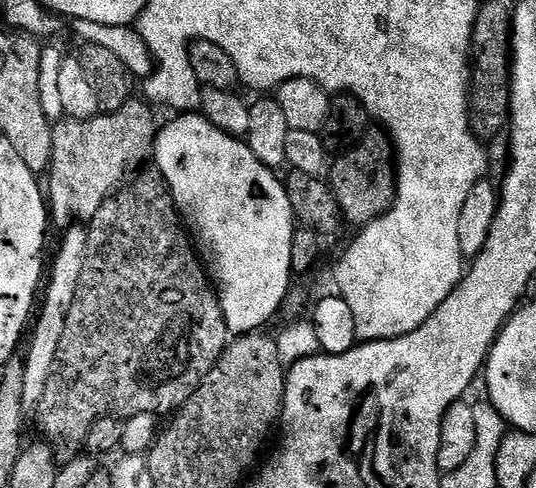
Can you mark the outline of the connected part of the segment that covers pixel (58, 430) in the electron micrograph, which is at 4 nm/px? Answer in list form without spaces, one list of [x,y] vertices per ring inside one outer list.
[[[149,167],[138,172],[128,184],[118,189],[113,196],[108,197],[103,207],[99,207],[99,211],[95,211],[87,228],[89,238],[87,239],[87,259],[83,259],[83,275],[79,275],[75,303],[71,303],[71,312],[67,315],[67,327],[63,327],[63,340],[59,342],[59,355],[55,355],[55,363],[53,370],[49,372],[47,387],[35,410],[37,429],[41,432],[38,434],[49,442],[54,454],[61,459],[68,459],[82,452],[87,439],[87,431],[91,423],[95,423],[95,419],[110,415],[128,419],[140,413],[162,415],[161,413],[170,412],[169,414],[172,414],[178,407],[185,405],[187,399],[191,399],[191,395],[199,387],[199,383],[207,379],[211,367],[215,367],[225,346],[231,340],[216,288],[211,284],[211,278],[182,222],[180,213],[177,212],[177,205],[169,193],[165,178],[161,176],[158,169]]]

